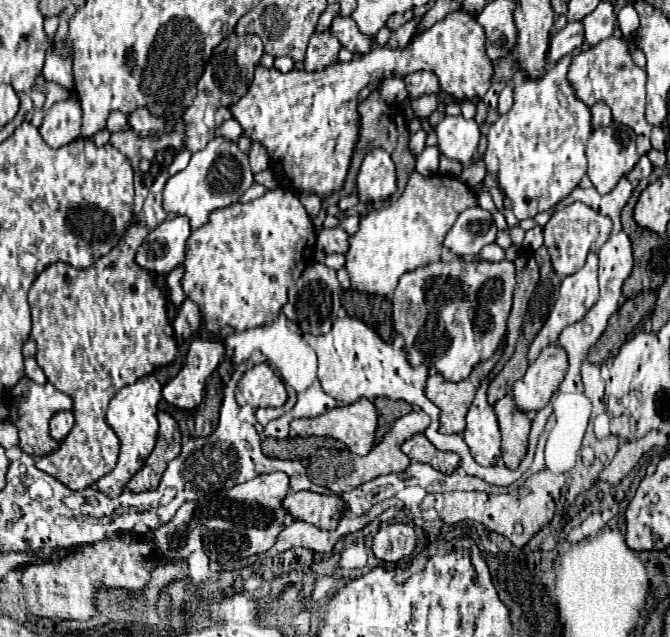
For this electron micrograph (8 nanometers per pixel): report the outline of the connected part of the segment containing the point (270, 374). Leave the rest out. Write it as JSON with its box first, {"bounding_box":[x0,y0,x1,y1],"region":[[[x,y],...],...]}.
{"bounding_box":[235,364,287,408],"region":[[[255,364],[251,370],[247,370],[237,384],[235,396],[239,406],[249,404],[253,408],[283,406],[287,400],[285,386],[269,364]]]}

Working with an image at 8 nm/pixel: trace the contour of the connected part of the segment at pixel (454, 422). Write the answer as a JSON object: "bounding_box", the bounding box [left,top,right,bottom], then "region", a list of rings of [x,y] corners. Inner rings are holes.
{"bounding_box":[425,336,507,434],"region":[[[503,336],[495,354],[489,360],[479,362],[473,368],[473,372],[461,382],[449,382],[433,366],[430,367],[425,394],[431,402],[435,402],[435,406],[441,408],[441,428],[439,430],[443,430],[443,434],[457,434],[457,432],[465,430],[465,416],[475,398],[475,392],[477,392],[481,380],[493,370],[493,366],[501,358],[505,342],[507,342],[507,336]]]}

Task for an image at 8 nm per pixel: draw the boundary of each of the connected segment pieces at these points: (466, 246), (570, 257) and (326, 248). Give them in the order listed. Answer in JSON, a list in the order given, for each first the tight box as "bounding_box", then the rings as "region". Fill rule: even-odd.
[{"bounding_box":[445,208,497,256],"region":[[[467,208],[459,214],[457,222],[445,236],[445,248],[457,256],[475,256],[497,238],[497,228],[491,214],[483,208]]]},{"bounding_box":[545,202,611,278],"region":[[[573,202],[561,210],[555,210],[551,220],[545,224],[545,246],[549,250],[553,270],[559,278],[575,274],[575,270],[585,266],[587,254],[597,252],[611,234],[611,220],[593,208],[585,206],[583,202]]]},{"bounding_box":[317,228,349,254],"region":[[[323,228],[317,236],[317,248],[321,248],[325,254],[347,254],[349,250],[349,234],[343,228]]]}]

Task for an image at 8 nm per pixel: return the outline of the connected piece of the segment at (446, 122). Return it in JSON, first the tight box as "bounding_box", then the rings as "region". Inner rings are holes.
{"bounding_box":[435,116,479,166],"region":[[[445,116],[435,126],[439,138],[439,150],[453,160],[459,160],[463,166],[471,162],[477,154],[479,144],[479,126],[475,120],[465,120],[459,116]]]}

